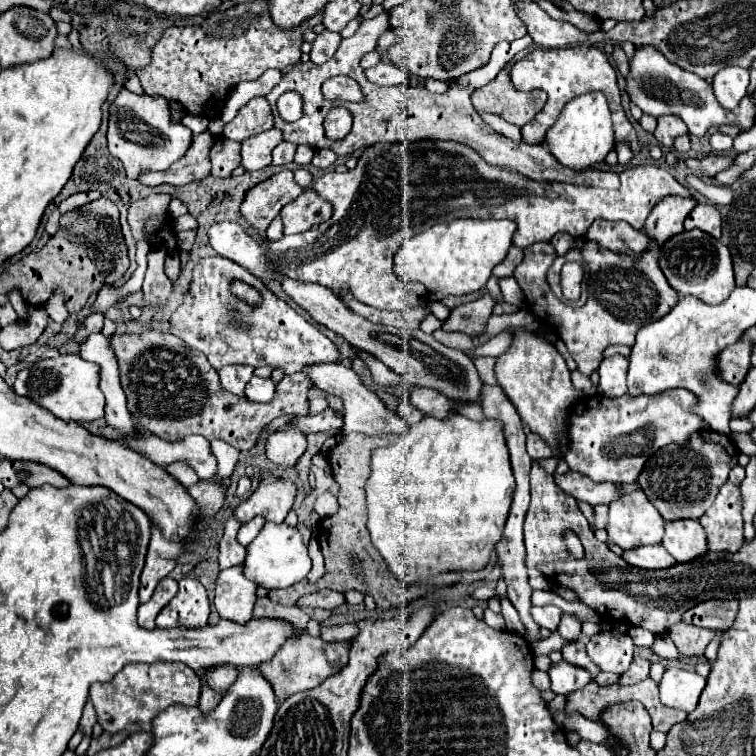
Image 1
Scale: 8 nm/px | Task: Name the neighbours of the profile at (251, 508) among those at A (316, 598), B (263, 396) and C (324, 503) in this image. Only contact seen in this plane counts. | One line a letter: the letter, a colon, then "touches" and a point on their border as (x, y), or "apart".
A: apart
B: apart
C: apart

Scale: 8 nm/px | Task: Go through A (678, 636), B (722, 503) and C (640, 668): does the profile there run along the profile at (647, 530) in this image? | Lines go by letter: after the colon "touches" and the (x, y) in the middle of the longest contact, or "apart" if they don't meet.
A: apart
B: apart
C: apart

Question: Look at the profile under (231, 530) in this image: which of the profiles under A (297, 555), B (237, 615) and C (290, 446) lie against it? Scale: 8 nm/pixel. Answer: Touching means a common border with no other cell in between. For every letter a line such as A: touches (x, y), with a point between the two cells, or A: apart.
A: touches (245, 555)
B: touches (232, 566)
C: apart

